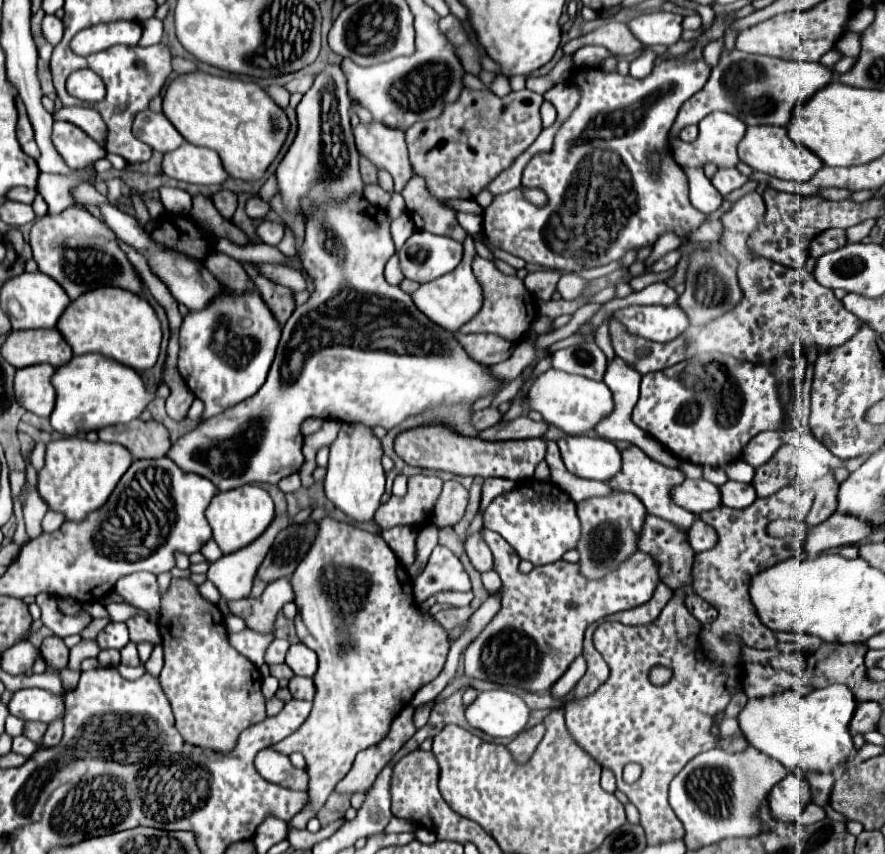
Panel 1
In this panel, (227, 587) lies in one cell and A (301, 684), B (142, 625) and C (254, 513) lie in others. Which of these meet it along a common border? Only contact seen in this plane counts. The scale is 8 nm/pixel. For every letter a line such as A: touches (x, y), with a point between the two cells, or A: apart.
A: apart
B: apart
C: touches (254, 540)

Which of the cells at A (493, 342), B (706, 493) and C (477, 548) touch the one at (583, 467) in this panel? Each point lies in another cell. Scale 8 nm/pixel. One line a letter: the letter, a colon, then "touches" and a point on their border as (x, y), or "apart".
A: apart
B: apart
C: apart

